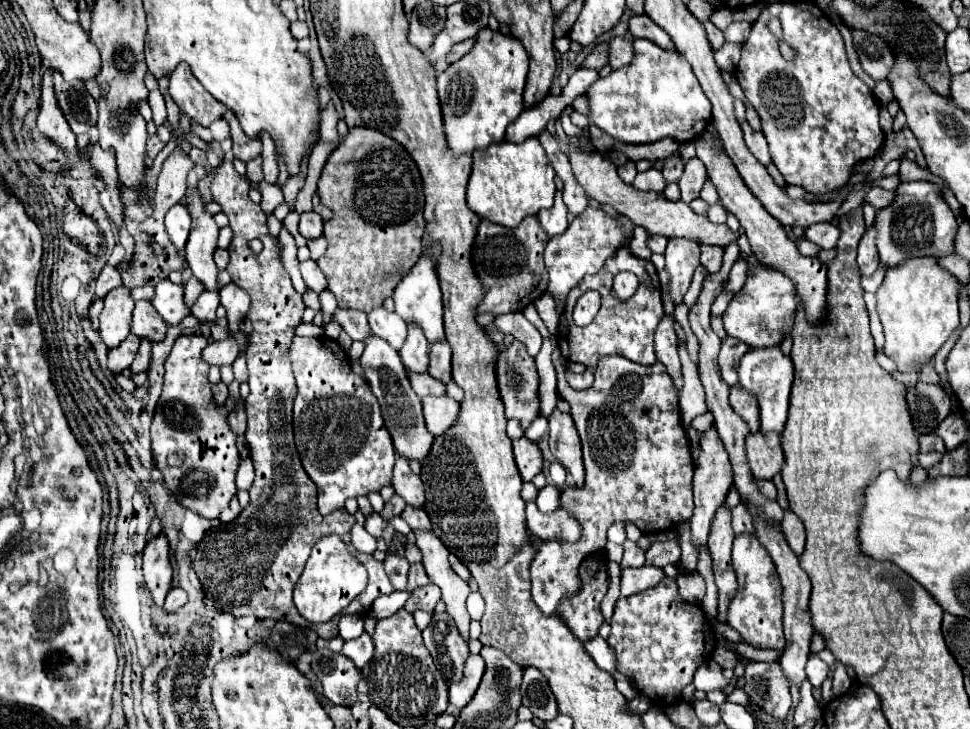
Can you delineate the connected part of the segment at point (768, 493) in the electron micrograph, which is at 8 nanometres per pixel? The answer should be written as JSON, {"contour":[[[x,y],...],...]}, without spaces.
{"contour":[[[756,480],[756,486],[760,490],[760,494],[768,500],[776,500],[776,486],[772,480]]]}

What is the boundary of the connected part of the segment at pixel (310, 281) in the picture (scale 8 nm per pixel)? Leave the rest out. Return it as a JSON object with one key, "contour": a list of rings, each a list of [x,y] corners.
{"contour":[[[306,260],[300,264],[302,270],[302,278],[306,282],[306,286],[314,292],[322,292],[326,288],[326,278],[322,274],[322,270],[318,268],[318,264],[314,260]]]}

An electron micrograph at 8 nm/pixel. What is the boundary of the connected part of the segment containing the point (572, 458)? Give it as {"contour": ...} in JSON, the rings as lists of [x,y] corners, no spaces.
{"contour":[[[554,410],[548,416],[550,422],[550,446],[558,462],[572,474],[576,486],[584,484],[584,464],[582,464],[582,448],[580,436],[576,432],[574,420],[570,414]]]}

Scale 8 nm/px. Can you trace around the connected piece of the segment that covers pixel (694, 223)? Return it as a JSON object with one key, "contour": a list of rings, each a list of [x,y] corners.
{"contour":[[[557,119],[555,128],[558,140],[564,142],[570,148],[568,158],[570,158],[576,182],[596,202],[610,204],[618,214],[628,216],[636,226],[644,226],[650,234],[660,234],[660,236],[666,236],[666,238],[674,238],[674,236],[690,238],[690,240],[698,240],[702,244],[716,244],[716,246],[722,246],[722,248],[732,242],[732,230],[726,224],[712,224],[706,216],[698,216],[696,212],[692,212],[692,208],[684,202],[668,202],[662,194],[640,192],[640,190],[624,184],[618,178],[616,166],[610,162],[608,156],[604,156],[600,152],[598,154],[588,154],[588,152],[582,152],[580,148],[572,146],[570,136],[564,132],[560,119]]]}

